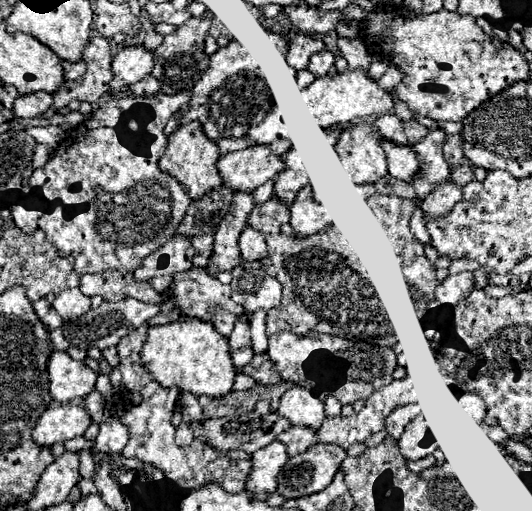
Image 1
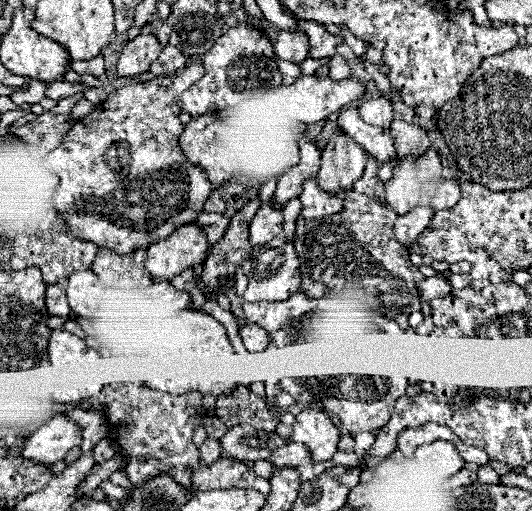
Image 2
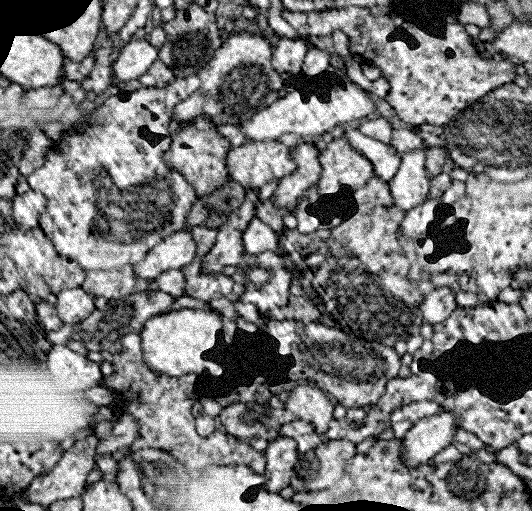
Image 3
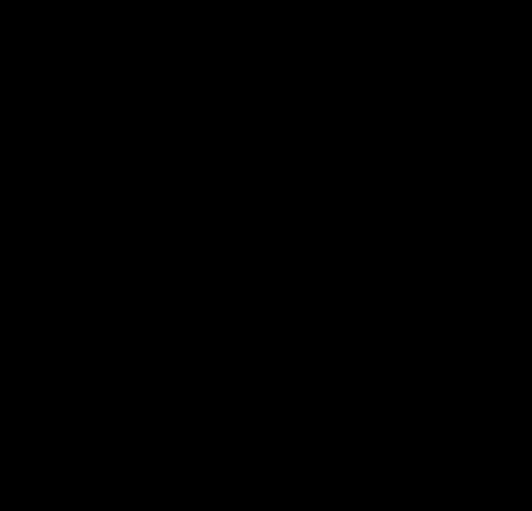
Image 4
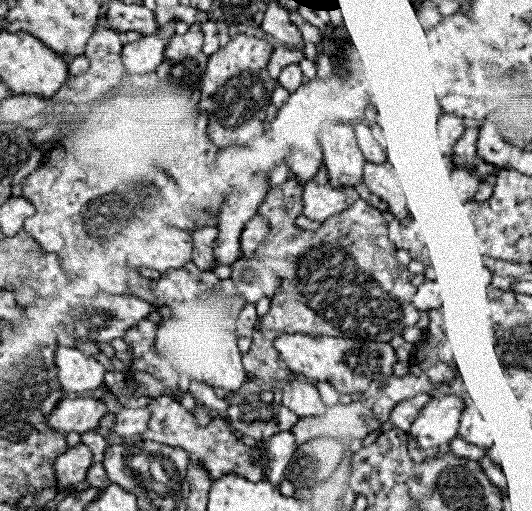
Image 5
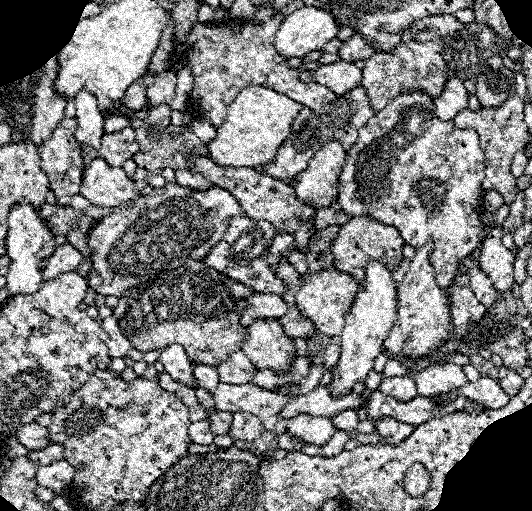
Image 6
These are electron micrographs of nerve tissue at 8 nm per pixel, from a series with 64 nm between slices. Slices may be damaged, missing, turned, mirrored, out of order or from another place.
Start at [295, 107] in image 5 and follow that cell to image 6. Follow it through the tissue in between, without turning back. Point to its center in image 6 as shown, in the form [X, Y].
[372, 313]

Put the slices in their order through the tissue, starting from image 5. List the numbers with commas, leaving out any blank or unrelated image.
5, 1, 3, 2, 6

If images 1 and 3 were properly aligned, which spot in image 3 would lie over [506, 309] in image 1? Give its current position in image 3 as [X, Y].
[492, 322]

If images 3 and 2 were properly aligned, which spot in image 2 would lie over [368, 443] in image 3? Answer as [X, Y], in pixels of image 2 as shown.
[376, 467]

